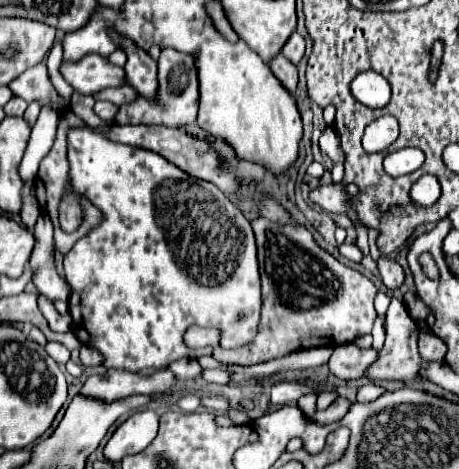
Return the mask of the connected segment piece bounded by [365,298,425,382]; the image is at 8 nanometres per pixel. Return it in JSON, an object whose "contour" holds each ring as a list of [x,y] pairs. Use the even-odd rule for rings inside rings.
{"contour":[[[391,298],[387,316],[385,316],[385,344],[379,352],[379,358],[365,370],[365,378],[369,380],[391,380],[391,382],[423,382],[421,372],[425,368],[425,360],[417,352],[417,322],[409,316],[407,308],[403,302]]]}

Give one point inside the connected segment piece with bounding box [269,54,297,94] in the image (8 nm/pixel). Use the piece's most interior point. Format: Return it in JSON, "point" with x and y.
{"point":[285,72]}

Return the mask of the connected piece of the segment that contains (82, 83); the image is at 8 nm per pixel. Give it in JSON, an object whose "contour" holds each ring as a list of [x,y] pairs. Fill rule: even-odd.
{"contour":[[[85,54],[77,62],[63,62],[61,76],[81,94],[93,94],[103,88],[123,86],[123,68],[111,64],[99,54]]]}

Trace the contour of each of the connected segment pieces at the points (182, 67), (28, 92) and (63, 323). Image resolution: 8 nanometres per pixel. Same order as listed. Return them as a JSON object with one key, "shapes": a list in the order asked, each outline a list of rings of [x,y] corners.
{"shapes":[[[[171,48],[161,50],[159,58],[159,88],[157,98],[149,100],[137,96],[133,102],[123,104],[115,116],[115,124],[163,124],[167,128],[183,128],[197,120],[199,110],[199,82],[195,72],[195,60],[187,54],[175,52]]],[[[41,60],[39,64],[35,64],[33,68],[29,68],[23,76],[19,76],[17,80],[13,80],[9,84],[9,88],[15,92],[15,96],[23,98],[25,102],[39,102],[41,108],[43,106],[55,106],[57,114],[59,112],[67,112],[69,110],[69,102],[65,98],[61,98],[55,90],[55,86],[49,80],[47,74],[47,64],[45,60]]],[[[41,302],[41,310],[53,332],[69,332],[71,330],[73,319],[69,313],[61,315],[51,302]]]]}

